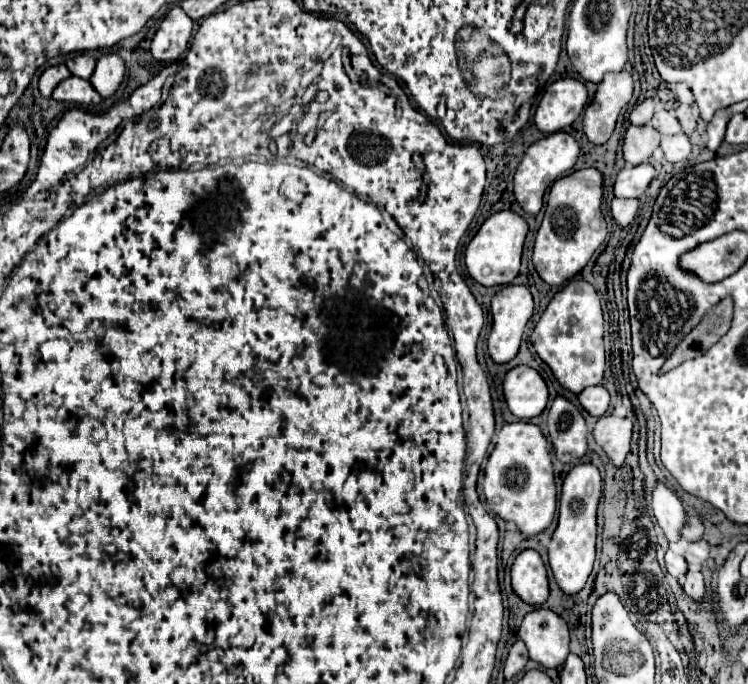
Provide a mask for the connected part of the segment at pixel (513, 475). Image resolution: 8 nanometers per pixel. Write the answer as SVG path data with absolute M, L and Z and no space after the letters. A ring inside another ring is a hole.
M513 422L499 430L495 448L485 466L483 500L489 512L505 522L513 522L525 536L535 536L551 524L557 508L557 488L551 466L551 446L539 426L531 422Z

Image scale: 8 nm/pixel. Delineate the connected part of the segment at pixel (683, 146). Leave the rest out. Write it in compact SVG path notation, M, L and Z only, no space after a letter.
M675 134L675 136L663 136L661 138L661 150L669 162L681 162L691 154L691 142L687 134Z

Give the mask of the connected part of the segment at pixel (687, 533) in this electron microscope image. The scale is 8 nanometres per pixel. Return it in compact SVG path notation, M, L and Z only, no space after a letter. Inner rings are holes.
M687 516L687 522L685 522L685 526L683 526L681 536L683 536L685 540L689 540L689 542L695 542L695 540L703 538L703 522L701 522L701 518L697 518L697 516Z

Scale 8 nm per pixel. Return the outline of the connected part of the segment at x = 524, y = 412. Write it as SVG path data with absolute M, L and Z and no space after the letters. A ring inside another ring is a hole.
M515 366L503 380L503 396L513 416L531 420L543 412L549 392L543 378L533 368Z

